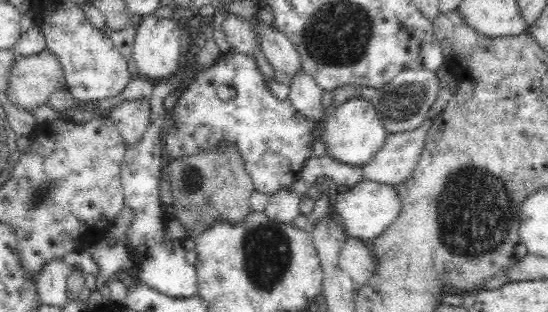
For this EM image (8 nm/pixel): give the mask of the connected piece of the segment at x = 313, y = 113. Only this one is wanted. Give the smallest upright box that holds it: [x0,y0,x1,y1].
[287,69,326,125]

